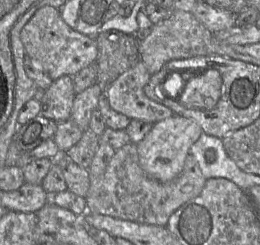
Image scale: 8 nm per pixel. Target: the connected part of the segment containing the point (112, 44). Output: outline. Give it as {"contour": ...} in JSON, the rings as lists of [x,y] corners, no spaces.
{"contour":[[[108,30],[96,36],[98,74],[96,83],[102,92],[139,59],[139,40],[135,35]]]}

